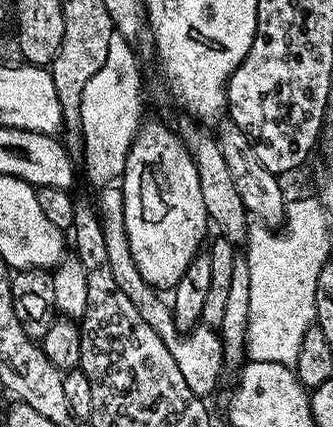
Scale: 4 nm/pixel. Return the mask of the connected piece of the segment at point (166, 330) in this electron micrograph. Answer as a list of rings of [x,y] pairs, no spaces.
[[[110,184],[102,187],[97,199],[97,211],[101,219],[103,228],[103,240],[106,241],[108,264],[111,265],[111,274],[115,279],[115,284],[130,298],[131,304],[139,311],[139,316],[147,321],[155,332],[166,344],[168,351],[175,357],[175,362],[183,375],[183,380],[187,381],[187,386],[196,395],[207,398],[214,390],[221,370],[224,371],[224,354],[222,352],[222,342],[216,329],[199,324],[187,333],[183,333],[174,322],[174,316],[170,303],[161,298],[162,295],[151,285],[143,280],[139,270],[135,266],[134,257],[131,256],[130,244],[126,234],[126,220],[123,216],[123,198],[118,185]]]

